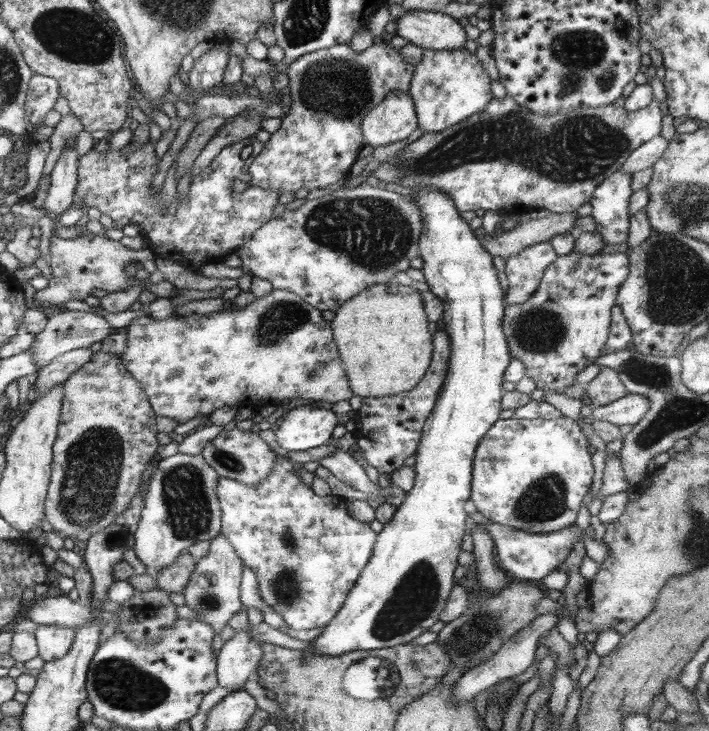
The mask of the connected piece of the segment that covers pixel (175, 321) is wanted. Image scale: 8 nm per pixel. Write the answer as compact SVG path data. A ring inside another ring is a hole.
M274 288L268 296L257 297L247 307L240 308L231 305L221 311L205 313L203 315L198 313L179 314L176 317L165 315L159 319L139 316L138 318L133 318L132 323L127 326L127 333L127 350L119 355L120 360L123 360L123 365L132 374L132 377L136 381L140 381L143 389L147 390L147 397L150 398L156 414L174 419L178 422L178 425L184 424L199 415L210 416L215 410L224 406L238 406L239 409L250 406L259 411L259 409L268 405L280 405L284 399L292 401L292 399L303 398L304 400L313 401L340 402L343 400L348 401L348 398L352 398L352 390L348 386L350 378L346 378L346 374L344 374L344 366L340 362L341 356L339 350L336 348L337 344L335 343L331 322L324 320L322 310L316 308L315 305L308 304L308 301L305 301L303 297L298 296L292 291Z

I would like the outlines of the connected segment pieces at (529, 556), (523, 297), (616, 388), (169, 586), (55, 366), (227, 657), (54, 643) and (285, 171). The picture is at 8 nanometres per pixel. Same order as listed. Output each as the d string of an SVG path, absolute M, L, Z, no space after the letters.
M486 524L483 526L489 532L493 540L493 547L496 548L496 556L500 559L500 567L516 580L540 581L552 571L556 571L570 556L570 550L575 542L582 540L584 548L589 557L597 563L604 562L608 556L607 546L602 541L596 541L585 530L581 530L575 524L571 527L547 533L531 533L510 528L503 524Z
M550 241L530 246L516 256L506 258L507 303L526 302L540 286L544 271L556 258L558 255Z
M602 367L598 376L588 384L585 394L592 401L592 406L608 405L629 395L618 378L618 371L609 367Z
M184 551L176 563L154 574L157 588L182 593L188 587L197 563L198 561L190 552Z
M91 348L77 349L54 358L50 365L38 371L38 380L35 381L38 397L48 393L56 385L62 385L70 376L90 362L93 354Z
M236 630L236 636L226 641L216 655L219 686L237 690L243 688L248 676L257 671L263 652L258 640Z
M38 625L35 640L44 662L64 658L75 644L75 632L60 626Z
M388 40L373 44L365 51L355 51L349 44L337 44L330 48L308 53L290 63L287 68L289 81L286 86L287 112L282 119L281 127L263 143L263 151L252 162L250 167L250 184L264 190L278 192L296 192L300 188L314 190L326 188L330 184L342 184L350 174L352 164L358 158L358 152L364 144L361 124L371 109L383 102L389 92L406 92L411 88L415 65L401 53L399 48L390 46Z

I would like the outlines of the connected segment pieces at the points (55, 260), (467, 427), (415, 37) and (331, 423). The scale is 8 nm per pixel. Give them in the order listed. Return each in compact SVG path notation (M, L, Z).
M86 231L85 235L64 239L53 234L50 238L48 264L52 269L53 278L41 291L36 291L34 300L40 304L40 308L47 306L60 306L68 300L85 300L93 288L104 289L107 293L123 291L133 278L126 273L126 266L131 262L155 259L156 254L150 248L144 247L140 250L132 250L120 243L120 241L108 239Z
M417 186L412 188L418 192L418 195L410 196L413 201L421 208L421 215L424 220L424 231L421 232L420 244L420 256L423 258L423 272L427 276L427 283L430 290L443 302L443 318L446 323L446 332L452 340L451 346L451 359L450 368L447 371L447 381L443 384L443 391L440 392L439 401L435 405L435 411L432 412L431 417L427 420L426 426L423 428L422 438L420 439L418 450L415 451L416 463L413 465L415 470L414 487L407 493L404 503L397 507L396 512L392 519L384 524L383 529L377 534L376 544L371 556L371 560L365 567L365 570L359 576L358 582L352 587L350 594L347 596L346 602L343 604L342 610L338 612L334 619L323 627L322 633L316 641L312 642L312 647L306 649L306 651L312 651L313 653L322 653L326 656L338 656L339 654L346 654L350 651L373 651L374 649L381 649L386 647L393 647L400 643L410 643L414 639L418 639L420 634L428 632L428 626L432 626L438 616L442 614L442 610L447 606L446 600L448 596L451 596L450 590L454 586L454 568L456 568L456 558L459 558L460 544L462 544L462 536L466 534L468 526L466 526L466 520L468 520L468 514L464 510L466 506L466 500L470 498L470 472L473 472L472 458L474 456L474 450L477 450L476 446L482 442L483 437L487 436L487 433L491 431L492 424L498 422L500 418L500 412L502 412L502 396L504 396L505 390L502 390L502 382L504 382L504 372L506 372L506 366L510 364L510 345L507 341L507 335L503 331L503 316L504 310L504 290L498 282L498 276L496 276L495 264L492 264L492 255L480 244L480 240L472 234L472 228L468 226L468 223L460 217L459 209L456 208L454 201L446 192L439 188L431 188L431 186Z
M404 11L392 21L399 36L420 48L446 51L466 47L466 32L462 24L446 13Z
M311 405L286 410L276 441L286 451L308 451L330 442L336 428L336 416L332 410L313 408Z

